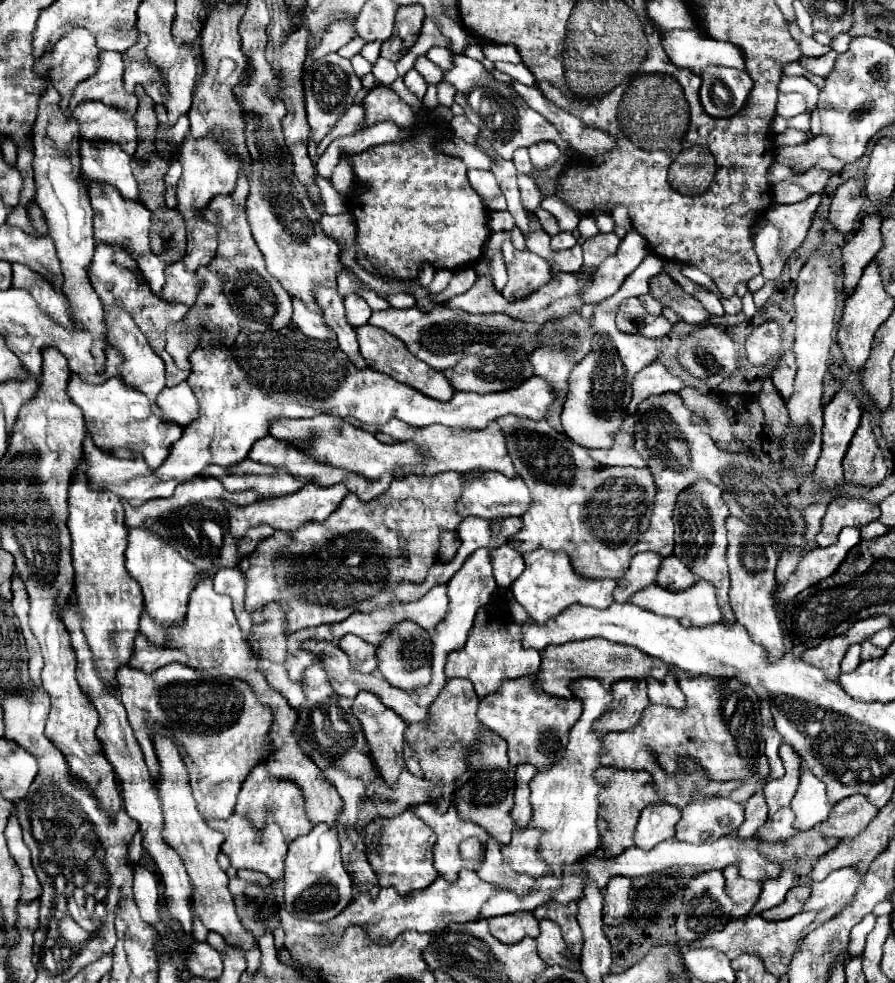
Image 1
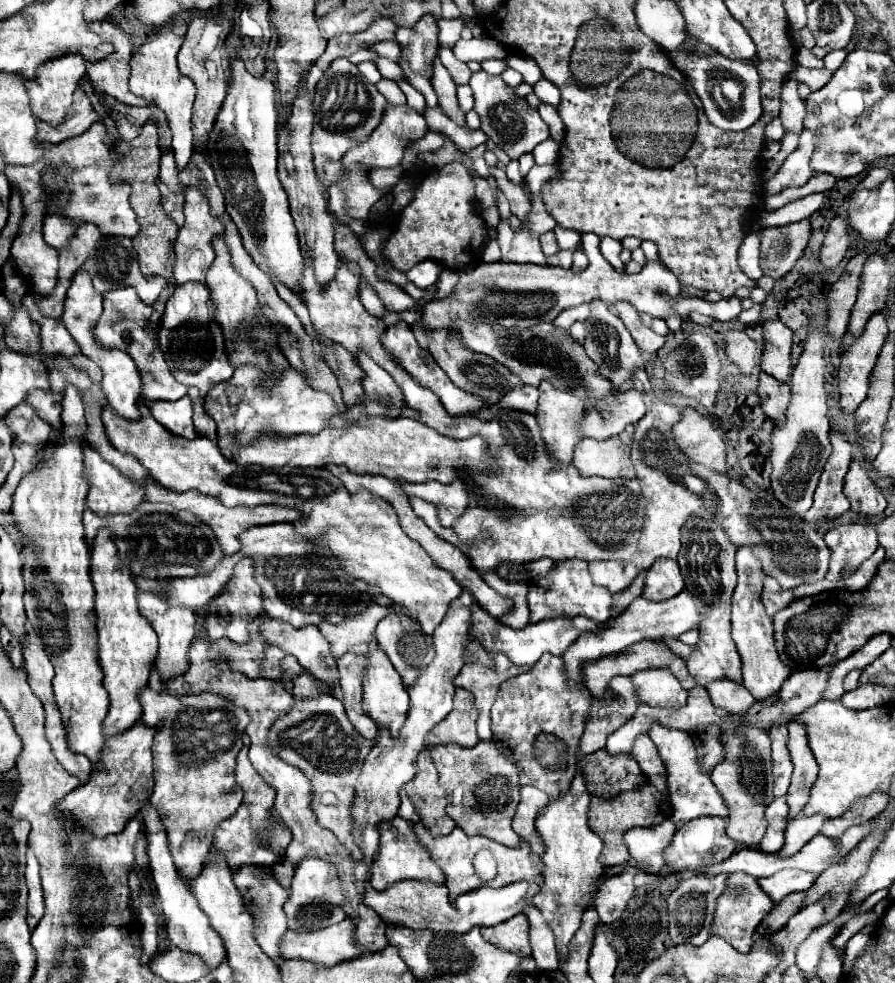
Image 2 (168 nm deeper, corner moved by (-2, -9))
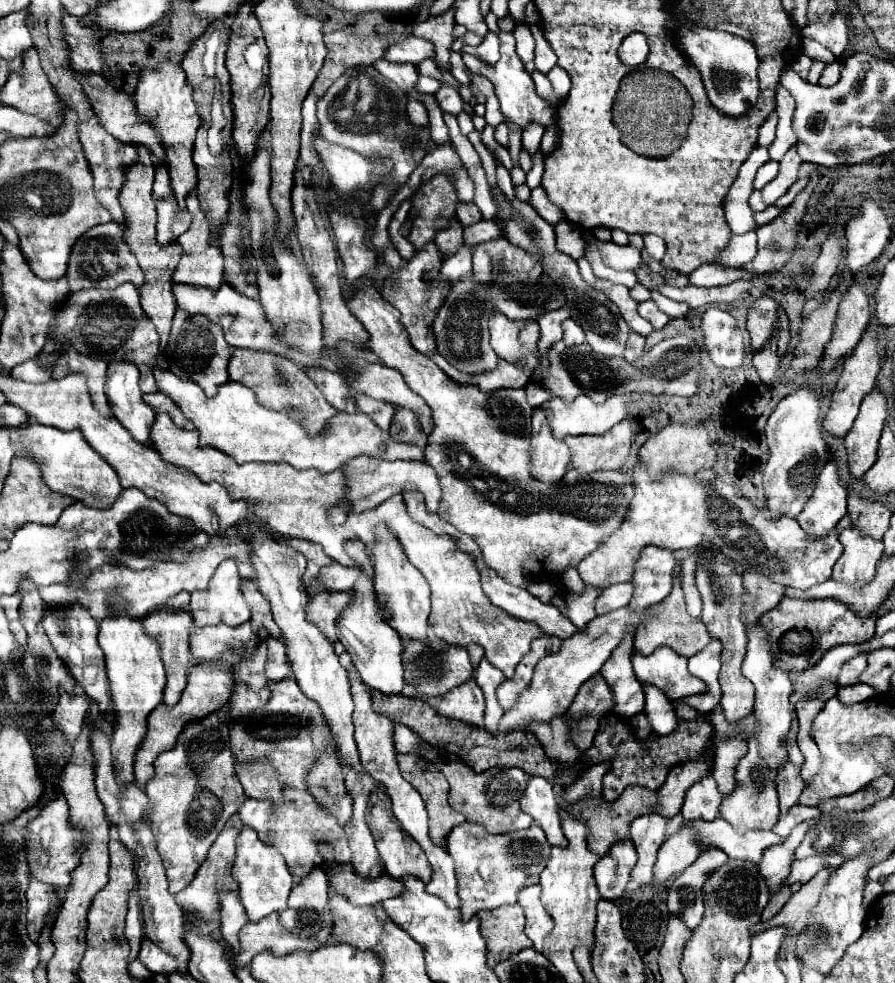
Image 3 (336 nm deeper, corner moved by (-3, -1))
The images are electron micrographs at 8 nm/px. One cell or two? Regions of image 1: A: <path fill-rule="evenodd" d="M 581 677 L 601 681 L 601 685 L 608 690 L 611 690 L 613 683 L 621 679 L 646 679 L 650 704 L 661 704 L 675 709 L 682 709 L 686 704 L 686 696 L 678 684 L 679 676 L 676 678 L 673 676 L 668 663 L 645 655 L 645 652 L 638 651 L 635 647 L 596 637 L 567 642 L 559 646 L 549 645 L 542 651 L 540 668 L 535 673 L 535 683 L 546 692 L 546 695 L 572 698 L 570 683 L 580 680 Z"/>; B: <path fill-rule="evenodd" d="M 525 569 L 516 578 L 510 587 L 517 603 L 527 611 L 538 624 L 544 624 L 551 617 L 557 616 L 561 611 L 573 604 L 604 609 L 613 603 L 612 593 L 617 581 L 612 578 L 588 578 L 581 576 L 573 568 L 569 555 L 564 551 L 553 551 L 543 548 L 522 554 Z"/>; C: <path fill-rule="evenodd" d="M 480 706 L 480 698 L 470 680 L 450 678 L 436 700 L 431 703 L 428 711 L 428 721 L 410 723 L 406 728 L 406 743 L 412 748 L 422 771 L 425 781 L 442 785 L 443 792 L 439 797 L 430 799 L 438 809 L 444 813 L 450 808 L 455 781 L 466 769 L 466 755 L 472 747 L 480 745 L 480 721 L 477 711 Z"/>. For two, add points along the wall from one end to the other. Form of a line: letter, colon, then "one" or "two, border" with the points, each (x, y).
A: two, border (670, 671), (660, 680), (651, 677), (646, 679)
B: one
C: one

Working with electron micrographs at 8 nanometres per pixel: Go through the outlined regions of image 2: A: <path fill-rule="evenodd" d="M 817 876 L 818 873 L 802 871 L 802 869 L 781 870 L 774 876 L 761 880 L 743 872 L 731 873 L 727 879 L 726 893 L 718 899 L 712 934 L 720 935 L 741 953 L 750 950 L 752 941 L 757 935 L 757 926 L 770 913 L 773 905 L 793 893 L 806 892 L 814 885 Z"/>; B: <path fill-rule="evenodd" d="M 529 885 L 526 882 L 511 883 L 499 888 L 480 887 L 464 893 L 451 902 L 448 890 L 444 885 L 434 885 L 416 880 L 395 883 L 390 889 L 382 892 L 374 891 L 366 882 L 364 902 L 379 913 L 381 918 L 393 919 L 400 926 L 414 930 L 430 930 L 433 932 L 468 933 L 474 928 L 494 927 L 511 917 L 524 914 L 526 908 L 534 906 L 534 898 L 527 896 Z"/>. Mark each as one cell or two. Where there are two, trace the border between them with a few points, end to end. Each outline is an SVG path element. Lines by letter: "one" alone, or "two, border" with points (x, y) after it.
A: two, border (758, 880), (759, 887), (773, 904)
B: one

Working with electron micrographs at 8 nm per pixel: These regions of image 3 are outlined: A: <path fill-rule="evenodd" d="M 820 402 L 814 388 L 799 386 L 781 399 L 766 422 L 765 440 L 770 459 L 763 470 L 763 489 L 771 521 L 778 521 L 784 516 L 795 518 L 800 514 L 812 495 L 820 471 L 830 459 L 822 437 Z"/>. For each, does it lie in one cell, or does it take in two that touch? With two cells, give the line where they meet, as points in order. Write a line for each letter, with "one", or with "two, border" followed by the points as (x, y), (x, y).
A: one

